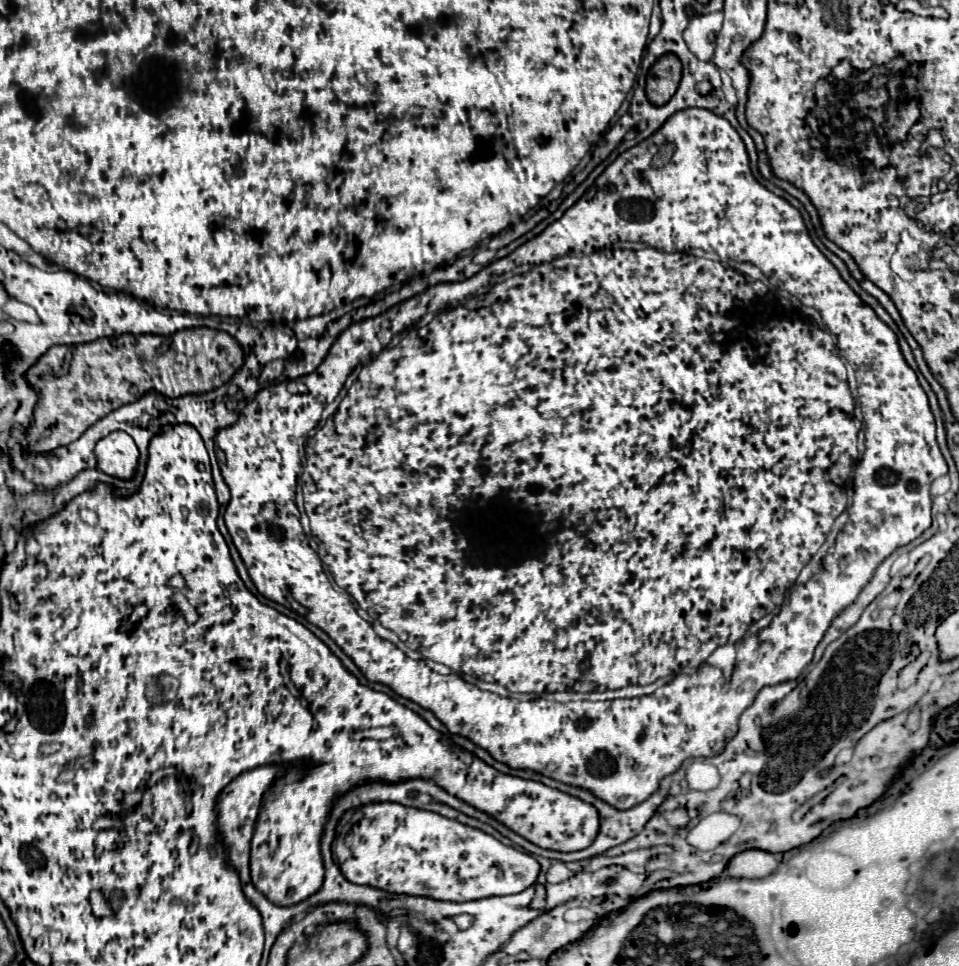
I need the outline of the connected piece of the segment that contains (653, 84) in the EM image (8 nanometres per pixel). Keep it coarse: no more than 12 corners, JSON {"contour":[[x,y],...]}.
{"contour":[[676,55],[648,71],[646,97],[666,105],[678,89]]}

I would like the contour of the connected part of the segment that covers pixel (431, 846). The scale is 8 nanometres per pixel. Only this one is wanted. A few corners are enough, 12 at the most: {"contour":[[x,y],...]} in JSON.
{"contour":[[398,803],[362,805],[350,883],[442,901],[528,889],[540,863]]}

